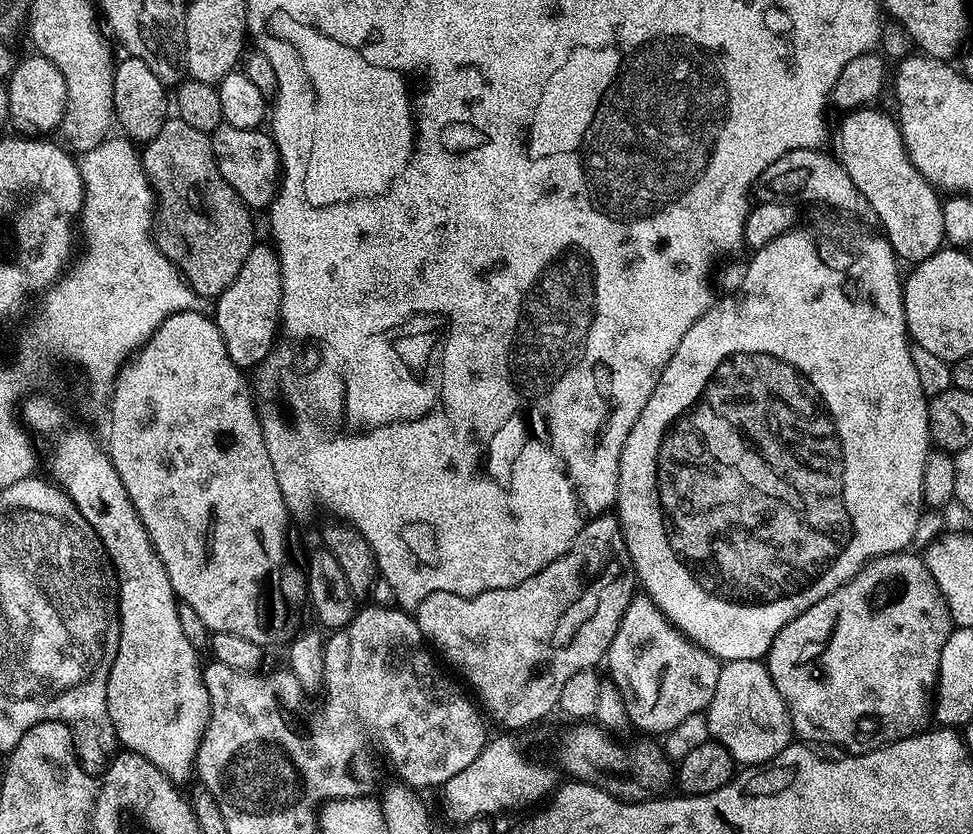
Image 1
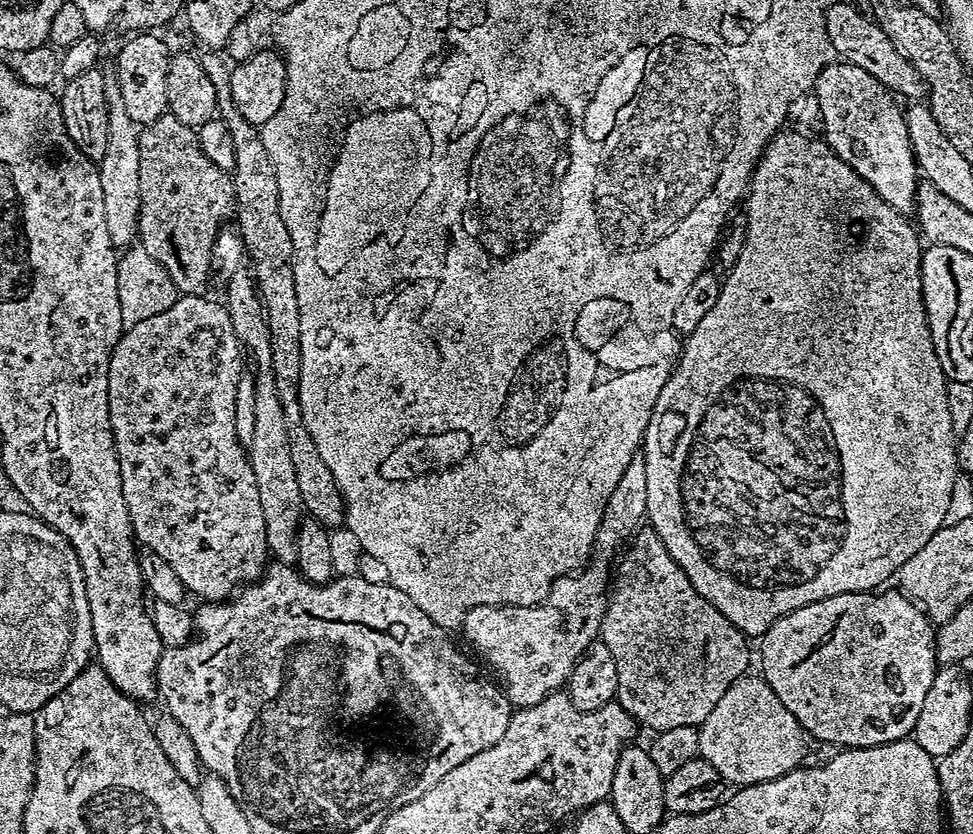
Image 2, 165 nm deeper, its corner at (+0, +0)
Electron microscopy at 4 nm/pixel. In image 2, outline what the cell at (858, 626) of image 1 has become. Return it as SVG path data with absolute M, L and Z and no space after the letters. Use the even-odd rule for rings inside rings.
M903 591L847 592L810 602L786 614L759 637L764 681L778 694L778 702L798 718L813 741L837 744L837 749L873 748L913 735L927 691L934 682L936 634L928 615Z

